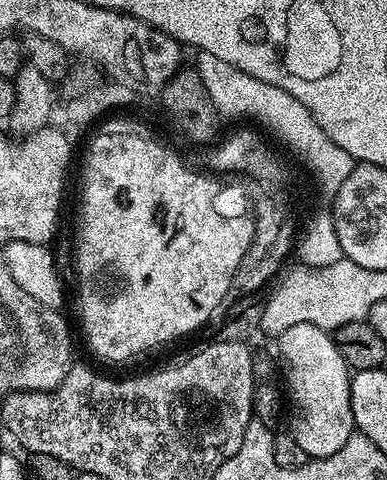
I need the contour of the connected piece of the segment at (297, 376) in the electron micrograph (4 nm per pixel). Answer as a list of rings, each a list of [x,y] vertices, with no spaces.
[[[301,324],[300,326],[292,326],[288,330],[284,330],[280,337],[282,343],[282,360],[286,363],[286,384],[290,387],[290,396],[288,392],[288,416],[290,412],[290,427],[288,433],[294,439],[300,449],[304,450],[310,458],[315,460],[323,460],[325,456],[336,454],[336,450],[340,450],[340,446],[344,446],[344,442],[348,442],[350,436],[355,435],[356,429],[354,426],[354,415],[352,414],[352,402],[350,401],[350,382],[352,379],[351,369],[346,367],[344,358],[340,354],[335,337],[331,335],[327,329],[317,328],[311,324]]]

